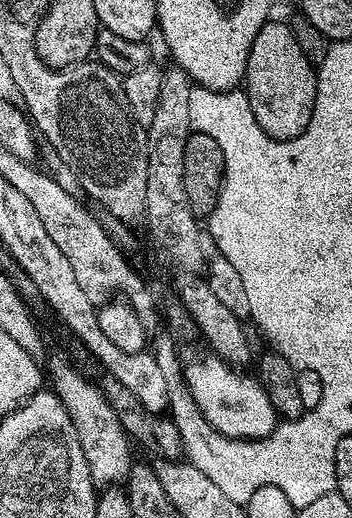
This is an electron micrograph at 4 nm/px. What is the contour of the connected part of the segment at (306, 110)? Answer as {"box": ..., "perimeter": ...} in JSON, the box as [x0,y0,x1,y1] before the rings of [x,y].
{"box":[244,19,317,140],"perimeter":[[[269,19],[261,27],[249,50],[244,83],[256,123],[270,139],[294,140],[306,131],[315,105],[317,70],[306,60],[285,20]]]}

